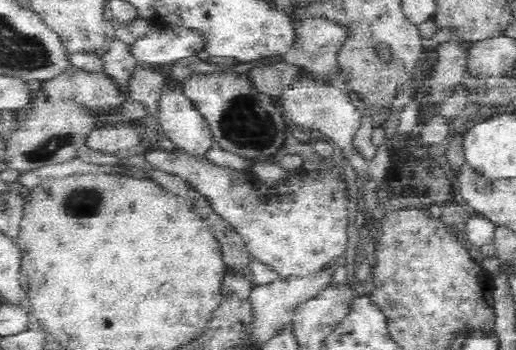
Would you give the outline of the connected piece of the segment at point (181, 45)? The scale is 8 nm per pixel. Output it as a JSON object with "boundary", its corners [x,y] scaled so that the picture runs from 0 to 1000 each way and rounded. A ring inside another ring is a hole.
{"boundary":[[[310,71],[298,74],[287,100],[266,109],[256,146],[269,183],[293,191],[380,160],[380,151],[395,146],[399,131],[399,97],[386,83]]]}

